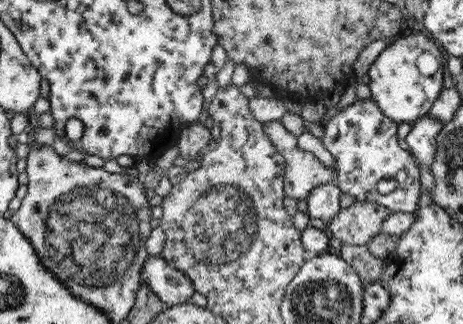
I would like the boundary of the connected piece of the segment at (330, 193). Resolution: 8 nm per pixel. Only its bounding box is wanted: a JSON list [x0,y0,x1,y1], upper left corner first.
[305,182,340,223]

